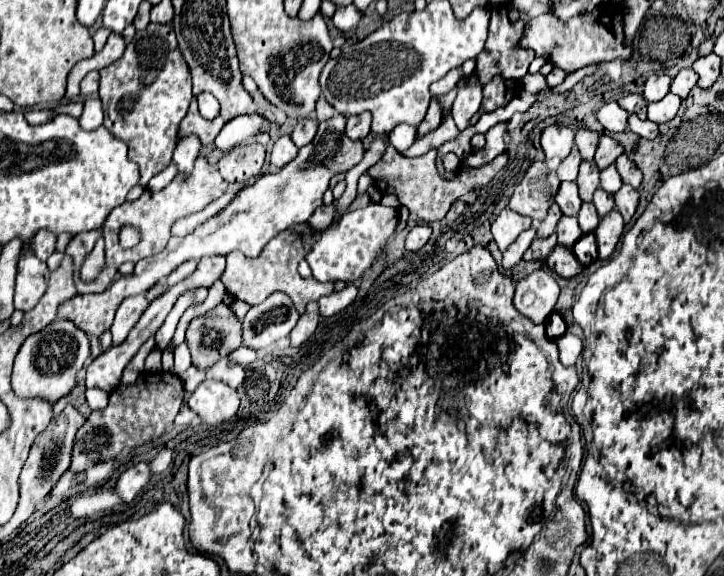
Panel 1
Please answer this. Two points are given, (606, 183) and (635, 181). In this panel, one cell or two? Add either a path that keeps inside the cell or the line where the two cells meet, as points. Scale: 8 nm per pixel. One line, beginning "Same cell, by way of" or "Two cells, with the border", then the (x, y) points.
Two cells, with the border (615, 164), (615, 167), (617, 168), (617, 171), (619, 172), (619, 175), (621, 176), (622, 182), (624, 184)

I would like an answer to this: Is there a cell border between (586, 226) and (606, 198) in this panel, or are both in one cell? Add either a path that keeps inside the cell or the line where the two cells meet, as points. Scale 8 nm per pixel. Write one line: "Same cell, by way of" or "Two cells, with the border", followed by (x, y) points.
Two cells, with the border (592, 202), (594, 203), (594, 206), (596, 207), (597, 213), (599, 214), (600, 218)

